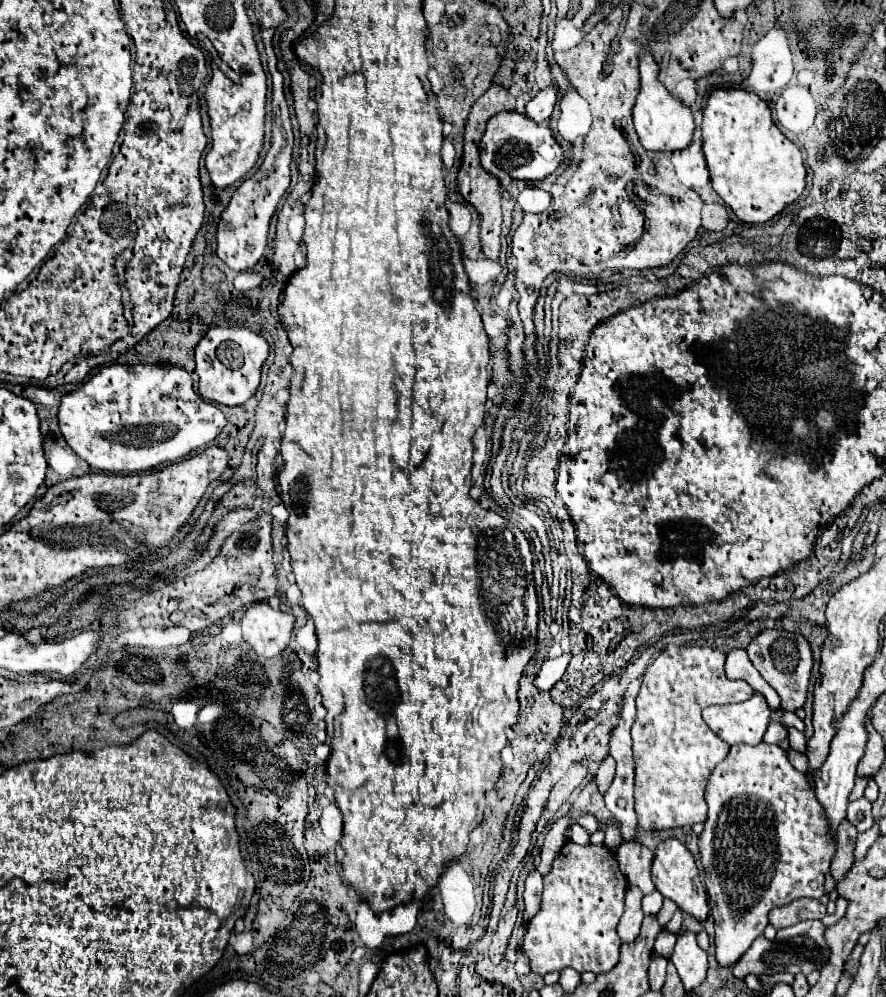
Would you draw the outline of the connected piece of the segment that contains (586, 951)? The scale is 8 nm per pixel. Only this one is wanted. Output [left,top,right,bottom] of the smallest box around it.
[523,842,627,976]

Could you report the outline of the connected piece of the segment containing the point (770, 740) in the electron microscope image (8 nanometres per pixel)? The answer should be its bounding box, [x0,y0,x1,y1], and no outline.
[763,722,789,750]

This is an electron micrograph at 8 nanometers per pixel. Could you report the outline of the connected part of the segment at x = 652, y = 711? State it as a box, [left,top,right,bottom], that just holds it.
[631,646,753,830]

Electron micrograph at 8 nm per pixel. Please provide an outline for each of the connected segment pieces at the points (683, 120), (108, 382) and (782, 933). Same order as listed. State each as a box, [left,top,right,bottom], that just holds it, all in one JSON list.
[[633,48,695,152],[59,365,225,474],[733,920,829,980]]

